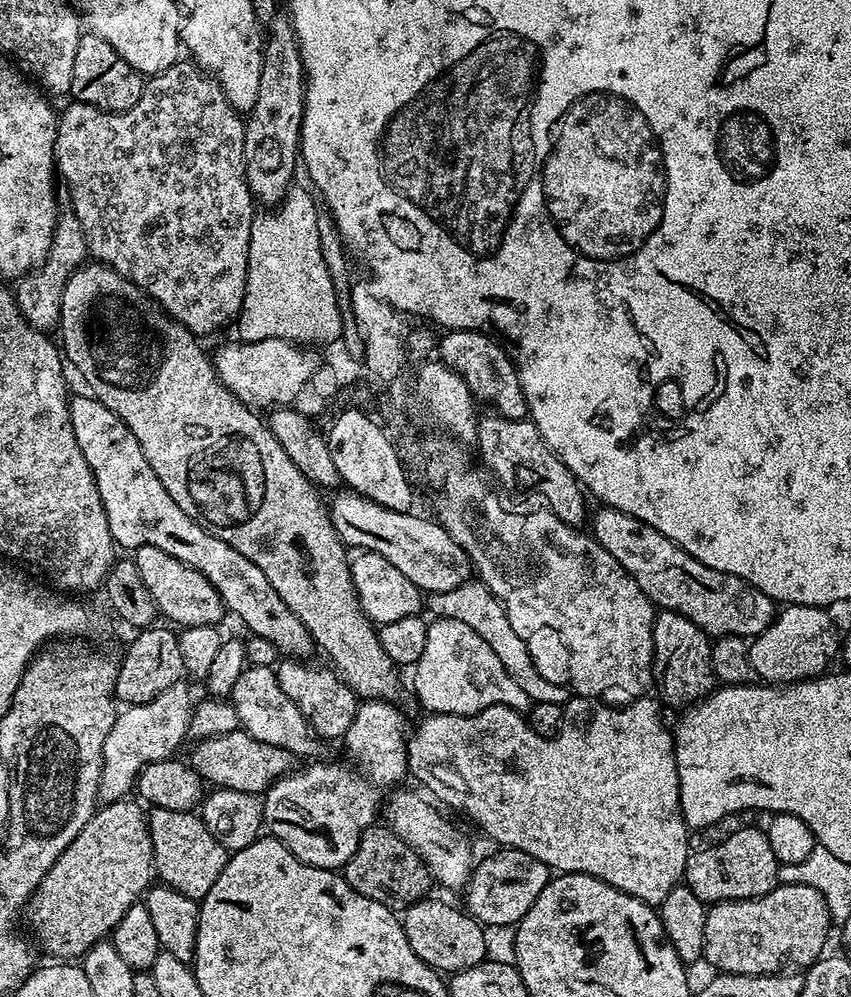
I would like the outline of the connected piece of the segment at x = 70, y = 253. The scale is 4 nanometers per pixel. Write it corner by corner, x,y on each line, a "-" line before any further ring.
74,214
67,215
61,215
57,219
56,233
52,236
52,245
48,248
48,256
43,264
30,272
25,272
14,284
14,295
20,313
30,326
34,326
40,332
48,332
59,325
61,296
66,282
73,272
85,263
89,255
88,243
78,218

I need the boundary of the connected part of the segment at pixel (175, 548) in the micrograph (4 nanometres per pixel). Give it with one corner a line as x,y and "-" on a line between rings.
83,395
71,397
68,405
70,422
74,426
74,438
78,438
78,446
96,479
98,494
117,545
129,550
158,546
158,550
174,554
174,558
186,562
212,583
225,609
231,615
233,612
249,628
251,635
266,638
285,657
311,657
308,655
314,652
314,645
310,630
306,630
298,614
294,614
294,610
290,610
290,606
278,598
278,590
270,586
266,574
262,574
262,570
258,570
250,558
238,554
234,546
226,546
222,538
214,538
214,534
185,514
182,506
170,498
150,462
146,462
142,446
138,446
138,438
134,438
126,422
122,422
118,414
106,410
106,406
102,406
95,396

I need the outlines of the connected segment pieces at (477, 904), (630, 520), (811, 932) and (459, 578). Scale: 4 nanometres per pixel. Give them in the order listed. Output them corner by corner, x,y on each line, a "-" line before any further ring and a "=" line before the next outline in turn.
500,846
495,850
497,852
490,853
481,864
479,861
473,867
472,877
468,879
466,885
468,915
489,929
519,924
526,910
534,906
534,898
542,894
550,879
550,870
542,862
538,862
538,858
530,858
530,854
517,848
=
600,506
591,513
591,535
638,582
657,609
677,612
694,622
709,637
742,636
755,638
770,626
777,605
762,590
742,578
714,570
680,548
654,526
617,508
=
777,883
774,890
770,890
766,895
759,896
753,900
723,900
720,904
713,904
708,908
706,918
706,946
704,947
703,959
709,960
716,967
715,971
720,974
730,976
775,976
777,974
788,974
793,970
807,970
825,955
824,943
828,940
828,931
834,927
834,921
830,910
826,906
826,898
814,890
814,886
802,886
801,884
781,884
=
340,490
333,496
336,497
332,500
332,506
330,504
332,525
345,545
349,549
357,547
356,549
361,548
365,552
382,554
382,558
386,558
386,562
394,562
394,566
398,566
398,570
402,570
402,574
406,574
406,578
410,578
410,582
414,582
414,586
418,586
421,593
449,592
456,586
462,586
473,579
472,559
435,519
427,520
424,516
412,516
411,511
399,512
393,508
387,508
351,490

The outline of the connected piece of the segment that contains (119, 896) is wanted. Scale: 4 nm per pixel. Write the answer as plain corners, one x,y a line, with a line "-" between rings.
113,800
97,807
90,822
78,830
78,838
58,854
28,901
26,917
32,923
35,943
52,955
49,957
64,962
83,957
96,943
111,937
122,914
141,903
153,883
148,812
143,803
133,800

